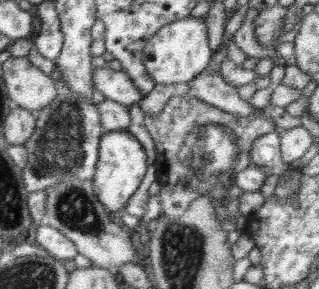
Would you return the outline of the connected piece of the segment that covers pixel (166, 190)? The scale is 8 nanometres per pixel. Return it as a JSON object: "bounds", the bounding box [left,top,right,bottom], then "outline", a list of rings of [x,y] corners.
{"bounds":[144,93,276,222],"outline":[[[188,93],[184,96],[171,96],[163,110],[154,117],[145,115],[144,122],[155,143],[156,179],[161,185],[158,192],[162,212],[169,218],[179,218],[193,207],[196,198],[207,197],[214,206],[216,217],[223,222],[225,218],[239,213],[239,197],[243,191],[236,184],[236,175],[252,163],[250,150],[253,141],[262,134],[276,130],[275,123],[262,114],[262,109],[256,108],[251,116],[229,114],[220,108]]]}

